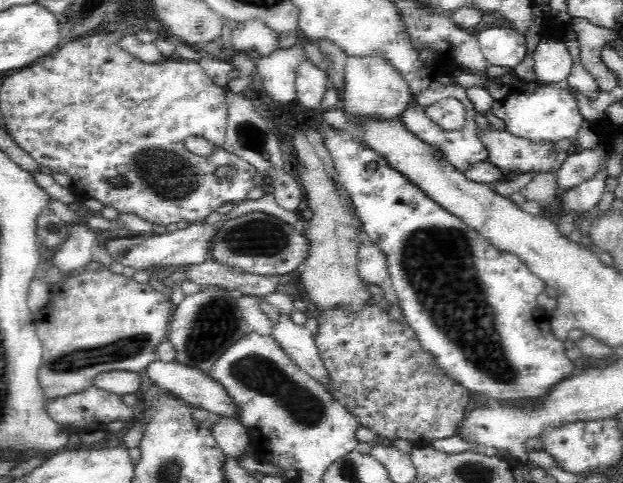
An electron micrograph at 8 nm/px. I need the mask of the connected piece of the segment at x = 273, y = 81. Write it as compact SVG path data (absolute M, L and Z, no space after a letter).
M298 44L286 51L280 49L273 56L259 60L257 74L260 84L263 85L266 95L270 99L282 104L297 102L297 88L294 85L294 64L302 53Z

